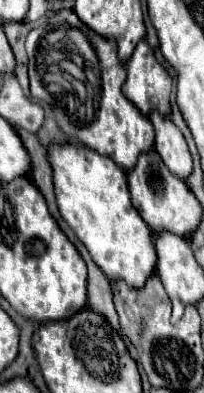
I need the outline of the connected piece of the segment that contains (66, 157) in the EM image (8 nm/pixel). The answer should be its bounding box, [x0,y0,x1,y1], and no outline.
[51,143,155,287]

